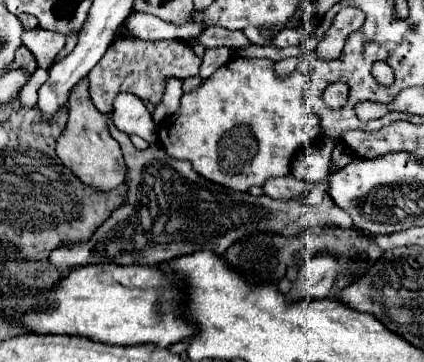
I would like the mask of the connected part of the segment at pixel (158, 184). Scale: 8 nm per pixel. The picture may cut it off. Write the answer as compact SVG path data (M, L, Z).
M112 118L108 127L112 137L120 143L128 165L128 193L122 207L112 211L110 219L104 221L88 241L62 245L50 253L48 261L58 271L92 263L156 265L200 249L210 249L222 255L232 243L256 231L280 231L280 235L292 235L292 231L308 231L308 227L320 231L324 223L328 223L328 227L332 227L332 223L336 223L336 227L354 225L352 217L342 207L336 207L328 193L320 193L318 197L318 185L312 185L304 195L296 195L296 199L272 199L268 195L254 197L242 191L232 191L204 179L198 171L192 171L192 163L172 159L160 143L136 149L128 135L114 127Z

